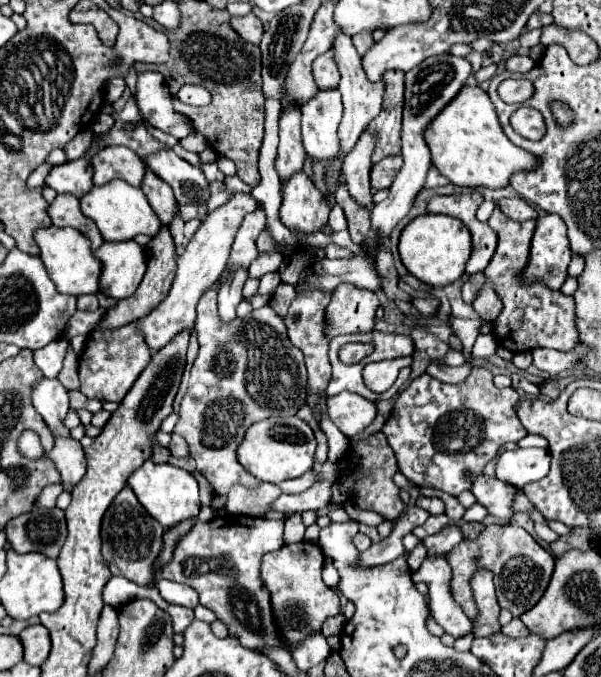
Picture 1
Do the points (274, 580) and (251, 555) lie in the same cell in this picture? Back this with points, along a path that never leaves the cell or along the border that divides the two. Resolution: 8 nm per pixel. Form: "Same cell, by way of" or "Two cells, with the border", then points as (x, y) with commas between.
Two cells, with the border (284, 544), (282, 547), (277, 548), (277, 551), (267, 552), (262, 557), (260, 567), (260, 579), (269, 591), (274, 623), (278, 628), (279, 635)

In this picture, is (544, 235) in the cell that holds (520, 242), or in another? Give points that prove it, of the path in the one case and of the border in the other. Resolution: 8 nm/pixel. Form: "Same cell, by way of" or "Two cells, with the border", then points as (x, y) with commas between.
Two cells, with the border (537, 220), (531, 240), (528, 264), (524, 270), (523, 278), (527, 283), (540, 282), (548, 287), (548, 289), (560, 290)

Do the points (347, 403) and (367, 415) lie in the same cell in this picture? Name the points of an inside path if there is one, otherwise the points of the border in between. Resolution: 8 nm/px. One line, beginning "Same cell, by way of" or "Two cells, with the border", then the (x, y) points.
Same cell, by way of (358, 411)

